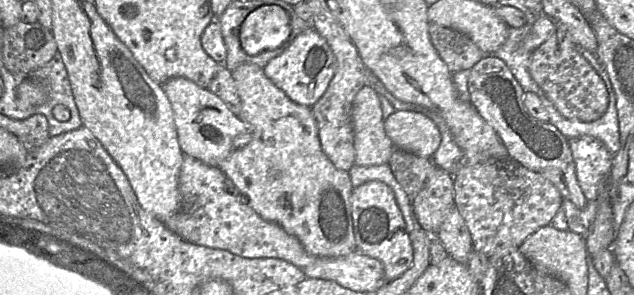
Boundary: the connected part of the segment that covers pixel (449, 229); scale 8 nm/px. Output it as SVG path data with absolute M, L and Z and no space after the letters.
M456 206L444 219L436 238L443 244L449 256L467 265L473 244L468 227Z

